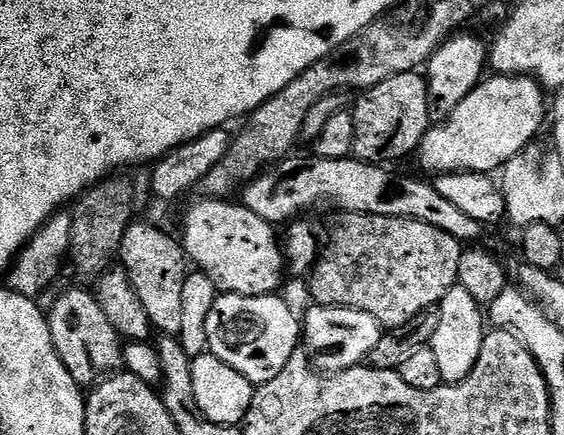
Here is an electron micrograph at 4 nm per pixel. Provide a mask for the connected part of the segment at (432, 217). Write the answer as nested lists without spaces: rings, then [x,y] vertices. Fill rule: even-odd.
[[[289,156],[283,162],[276,163],[257,178],[251,179],[242,190],[242,205],[250,208],[254,216],[262,216],[262,220],[277,228],[297,221],[315,206],[337,206],[340,210],[348,210],[344,212],[349,215],[373,214],[434,224],[434,228],[442,228],[461,244],[475,243],[472,241],[482,230],[482,224],[478,220],[466,216],[466,212],[461,212],[450,200],[445,200],[431,181],[399,178],[383,165],[359,162],[351,156],[338,160],[315,156],[296,157]]]

